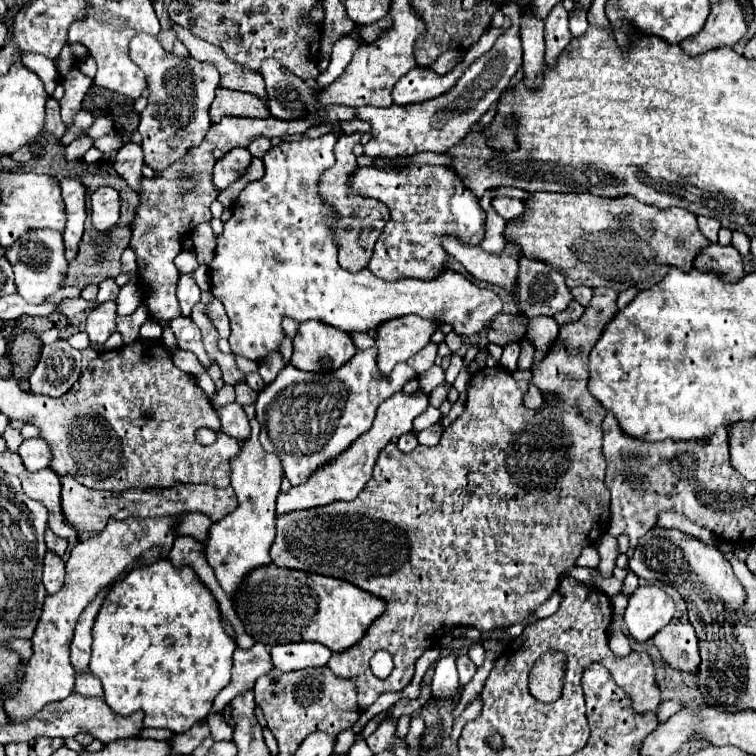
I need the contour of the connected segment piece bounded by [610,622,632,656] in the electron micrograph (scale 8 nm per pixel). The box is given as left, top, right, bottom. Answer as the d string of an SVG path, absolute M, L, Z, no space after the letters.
M618 622L616 632L610 636L610 648L612 648L612 652L614 652L616 656L626 656L626 654L632 650L628 636L626 636L626 634L622 632L622 628L620 628L620 622Z

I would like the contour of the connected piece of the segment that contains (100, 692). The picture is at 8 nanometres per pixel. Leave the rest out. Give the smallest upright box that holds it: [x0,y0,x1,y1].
[74,674,104,698]

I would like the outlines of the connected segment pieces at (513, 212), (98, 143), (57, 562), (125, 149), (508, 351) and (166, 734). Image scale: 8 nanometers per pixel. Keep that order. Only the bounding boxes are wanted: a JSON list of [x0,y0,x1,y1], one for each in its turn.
[[492,196,522,220],[94,134,122,152],[42,552,64,594],[114,142,144,194],[500,342,520,372],[139,728,174,740]]

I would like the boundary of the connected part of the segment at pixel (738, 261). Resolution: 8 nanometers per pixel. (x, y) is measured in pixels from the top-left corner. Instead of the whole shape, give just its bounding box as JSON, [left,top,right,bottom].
[694,244,744,280]

